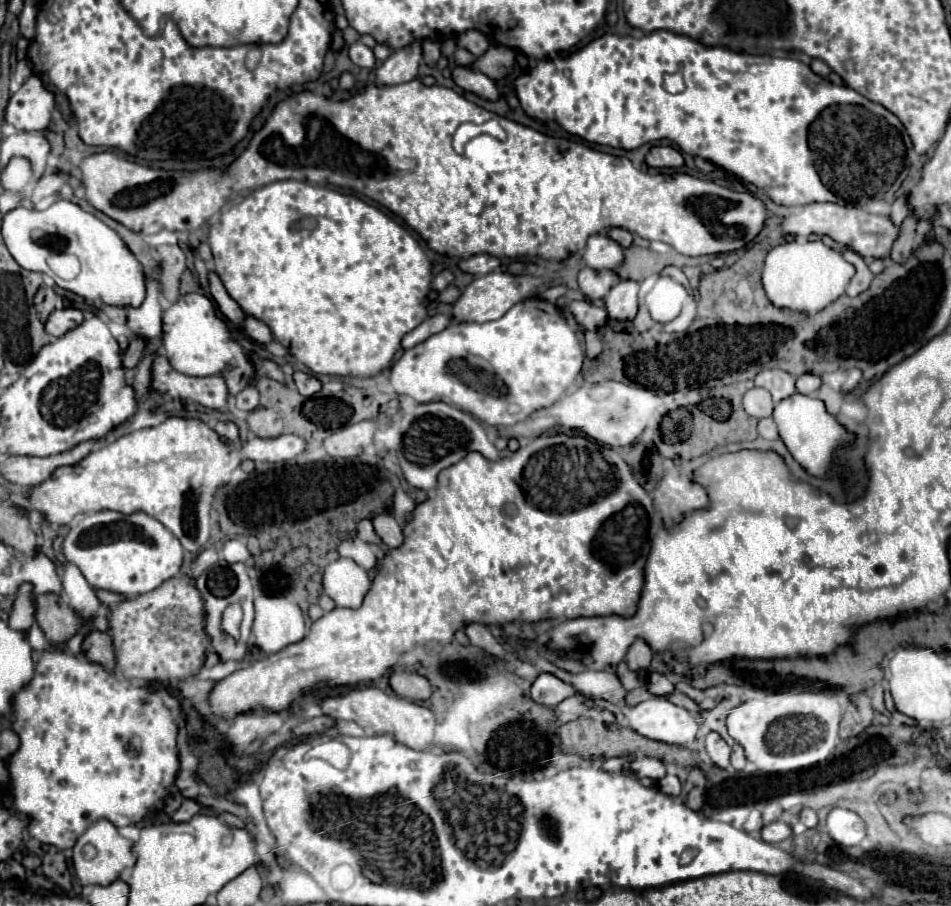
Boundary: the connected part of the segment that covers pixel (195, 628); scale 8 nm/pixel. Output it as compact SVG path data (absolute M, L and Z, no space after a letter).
M170 578L158 590L120 602L110 614L110 634L114 640L116 658L120 670L126 678L146 678L146 680L168 680L168 678L188 678L192 676L204 660L208 648L208 636L204 634L204 600L196 586L186 578Z

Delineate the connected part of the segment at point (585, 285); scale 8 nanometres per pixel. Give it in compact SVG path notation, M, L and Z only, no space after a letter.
M588 266L580 270L578 274L578 284L580 284L580 292L588 298L588 300L596 300L596 298L604 298L608 294L608 290L614 286L614 274L604 270L604 272L596 272L590 270Z

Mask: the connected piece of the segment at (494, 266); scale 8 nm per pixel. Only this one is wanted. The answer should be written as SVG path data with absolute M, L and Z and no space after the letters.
M474 254L470 258L462 258L458 262L458 266L460 266L462 272L474 274L474 276L482 276L482 274L498 270L500 268L500 260L496 256L490 256L490 254Z

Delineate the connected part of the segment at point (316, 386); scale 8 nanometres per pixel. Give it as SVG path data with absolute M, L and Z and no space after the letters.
M298 372L298 386L296 388L298 388L298 392L302 396L312 396L312 394L316 394L320 390L320 382L314 376Z

